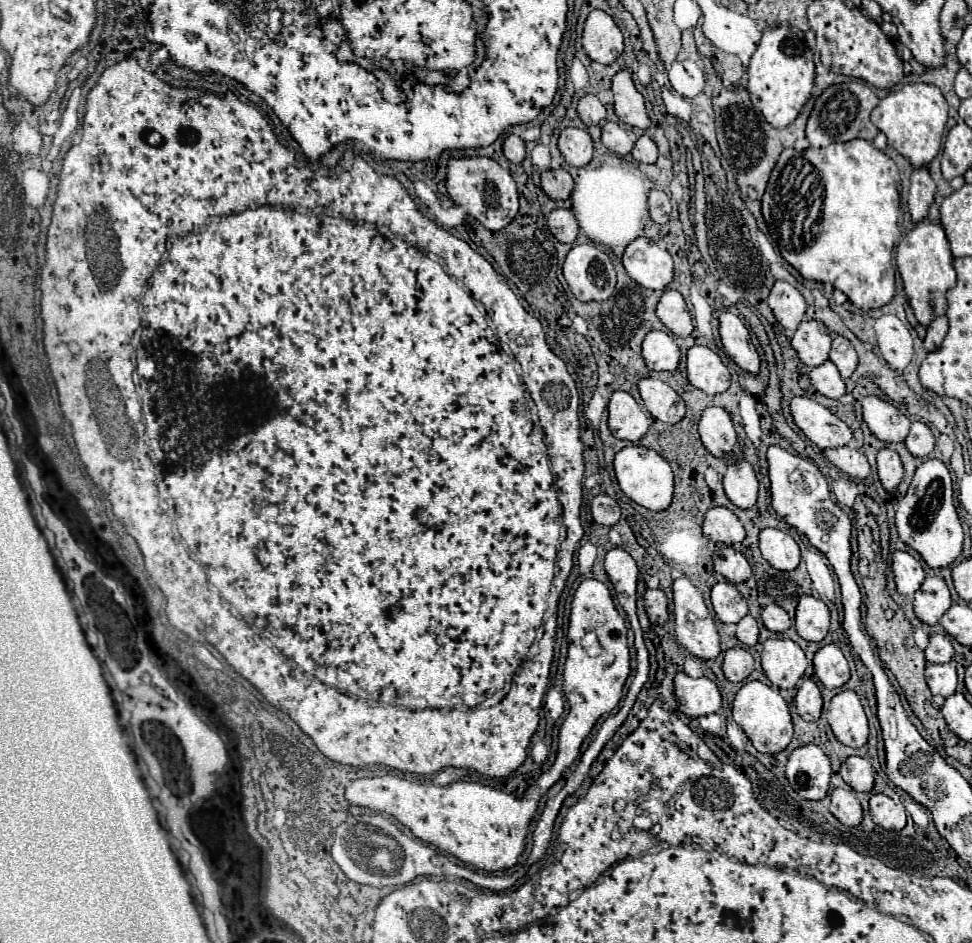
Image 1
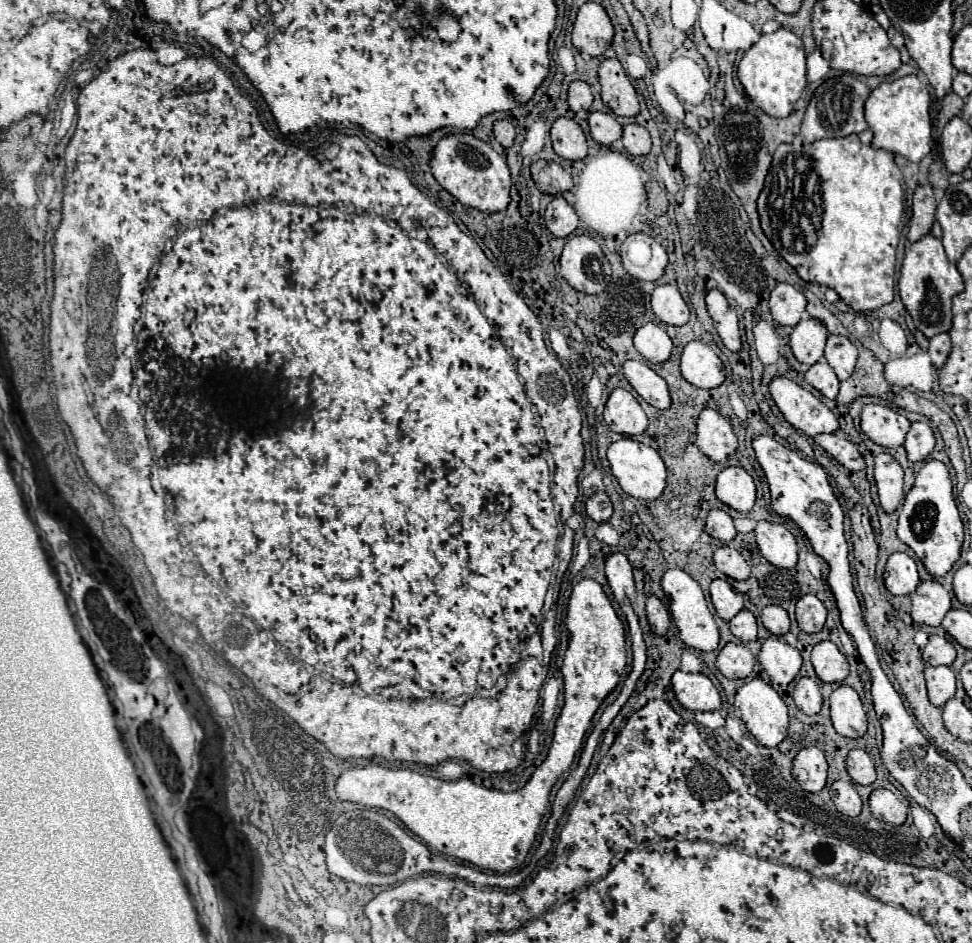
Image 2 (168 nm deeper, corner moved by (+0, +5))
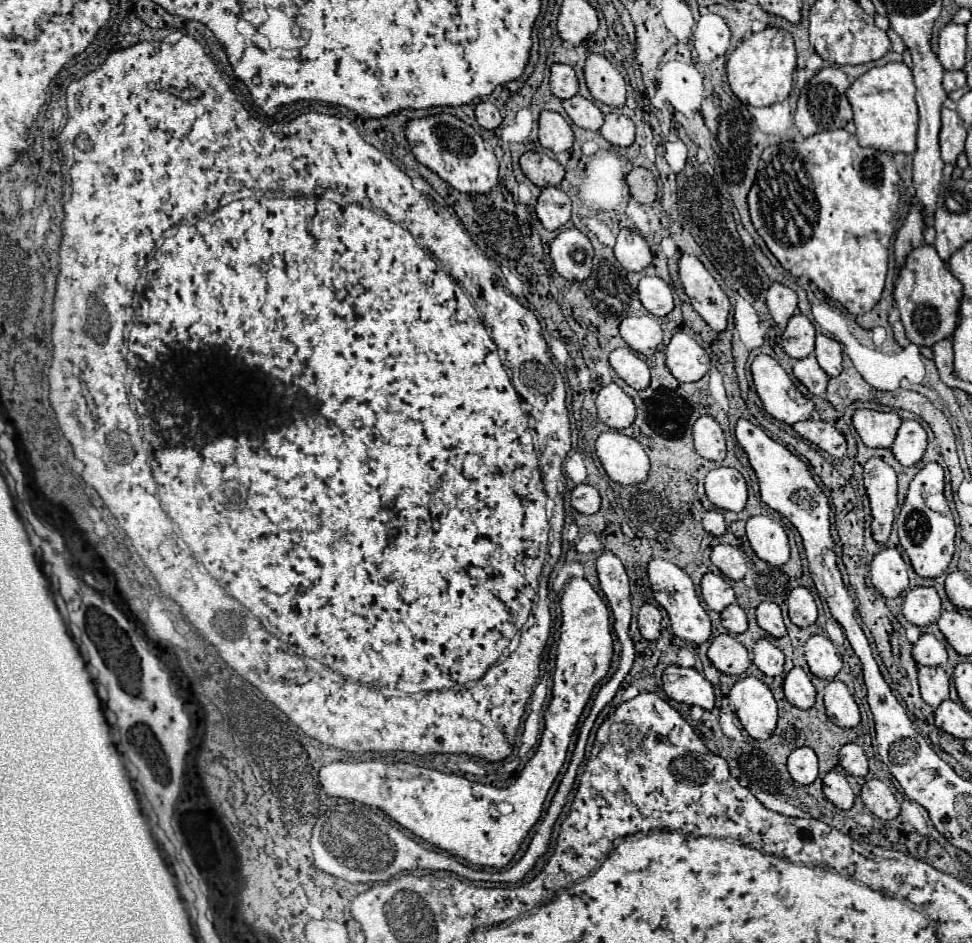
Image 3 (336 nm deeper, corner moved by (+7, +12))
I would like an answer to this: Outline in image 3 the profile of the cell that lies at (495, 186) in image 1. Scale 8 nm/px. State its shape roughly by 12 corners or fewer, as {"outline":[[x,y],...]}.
{"outline":[[447,113],[409,121],[415,159],[461,193],[499,183],[497,157]]}

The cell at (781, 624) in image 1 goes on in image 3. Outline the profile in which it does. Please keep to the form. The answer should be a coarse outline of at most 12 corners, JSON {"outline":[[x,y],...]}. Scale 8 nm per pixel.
{"outline":[[763,601],[757,623],[773,637],[785,635],[781,607]]}

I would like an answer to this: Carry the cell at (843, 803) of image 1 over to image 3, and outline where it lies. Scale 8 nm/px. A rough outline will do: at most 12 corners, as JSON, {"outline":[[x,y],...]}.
{"outline":[[845,775],[823,777],[823,793],[837,809],[853,807],[853,789]]}

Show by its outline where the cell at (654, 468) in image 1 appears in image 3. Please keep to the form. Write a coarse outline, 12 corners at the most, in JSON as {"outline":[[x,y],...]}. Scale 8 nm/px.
{"outline":[[617,431],[597,437],[597,457],[619,485],[649,477],[641,443]]}

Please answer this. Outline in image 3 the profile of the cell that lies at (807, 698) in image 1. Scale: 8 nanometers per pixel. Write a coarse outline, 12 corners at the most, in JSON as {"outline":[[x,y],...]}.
{"outline":[[801,667],[783,683],[785,697],[799,709],[815,705],[816,689]]}

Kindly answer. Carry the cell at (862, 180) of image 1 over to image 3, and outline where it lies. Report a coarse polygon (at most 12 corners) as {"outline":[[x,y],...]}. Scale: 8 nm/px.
{"outline":[[845,129],[763,151],[769,251],[851,315],[881,299],[893,155]]}

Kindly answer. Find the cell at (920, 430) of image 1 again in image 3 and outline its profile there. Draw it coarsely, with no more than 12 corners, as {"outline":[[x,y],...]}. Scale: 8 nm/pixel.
{"outline":[[903,421],[891,451],[901,465],[921,461],[927,433],[919,421]]}

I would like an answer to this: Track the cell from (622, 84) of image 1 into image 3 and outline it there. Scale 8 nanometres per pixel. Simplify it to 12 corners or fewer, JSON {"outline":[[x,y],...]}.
{"outline":[[591,53],[585,81],[595,101],[623,107],[627,85],[605,55]]}

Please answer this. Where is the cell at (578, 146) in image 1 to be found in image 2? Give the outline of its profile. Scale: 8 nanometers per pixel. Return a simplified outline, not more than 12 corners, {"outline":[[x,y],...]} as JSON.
{"outline":[[570,118],[552,124],[554,152],[564,160],[582,160],[588,144]]}

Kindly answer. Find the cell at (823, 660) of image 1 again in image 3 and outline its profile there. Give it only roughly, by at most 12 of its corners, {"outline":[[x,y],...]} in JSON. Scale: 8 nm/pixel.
{"outline":[[825,635],[805,643],[813,675],[831,681],[843,667],[837,647]]}

